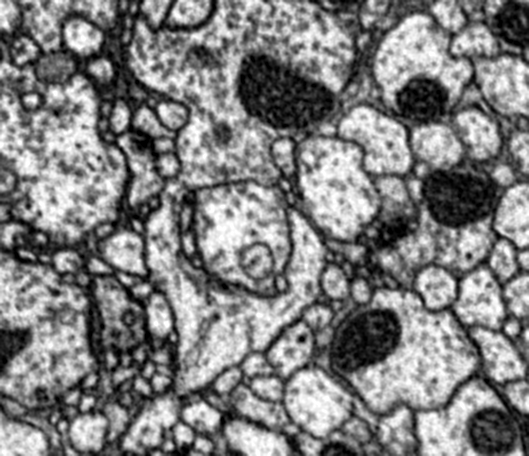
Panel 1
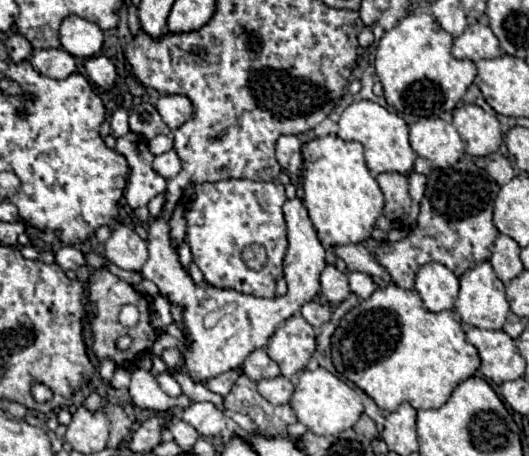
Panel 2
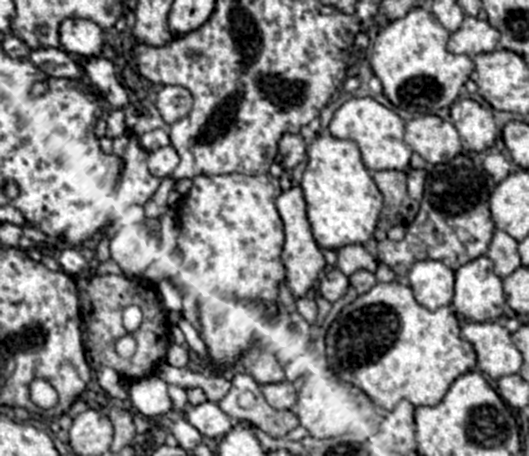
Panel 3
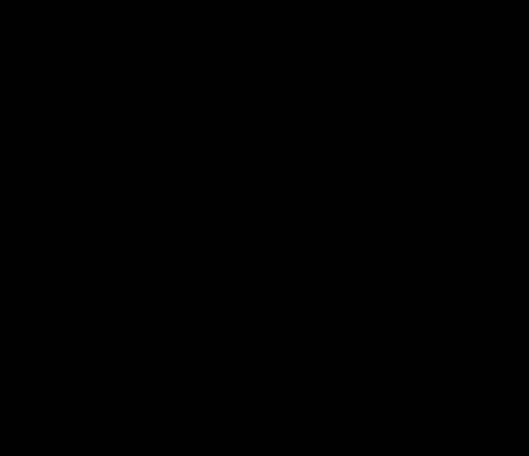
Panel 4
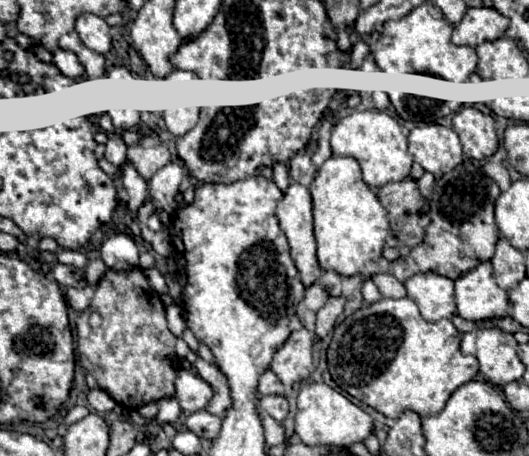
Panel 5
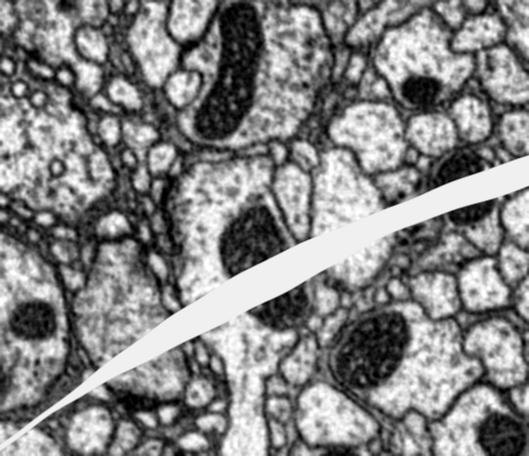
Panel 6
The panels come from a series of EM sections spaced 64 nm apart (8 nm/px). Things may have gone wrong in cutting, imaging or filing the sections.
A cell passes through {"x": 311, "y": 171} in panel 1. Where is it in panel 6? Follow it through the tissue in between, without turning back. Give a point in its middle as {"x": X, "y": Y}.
{"x": 348, "y": 212}

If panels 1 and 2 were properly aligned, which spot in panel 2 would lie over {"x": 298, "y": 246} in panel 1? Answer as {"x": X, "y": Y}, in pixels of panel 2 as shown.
{"x": 295, "y": 243}

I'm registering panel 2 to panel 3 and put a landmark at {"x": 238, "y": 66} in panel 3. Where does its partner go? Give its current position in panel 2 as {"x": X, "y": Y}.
{"x": 241, "y": 70}

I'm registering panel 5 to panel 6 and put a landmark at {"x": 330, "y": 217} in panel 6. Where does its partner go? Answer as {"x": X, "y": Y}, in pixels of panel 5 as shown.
{"x": 335, "y": 236}

